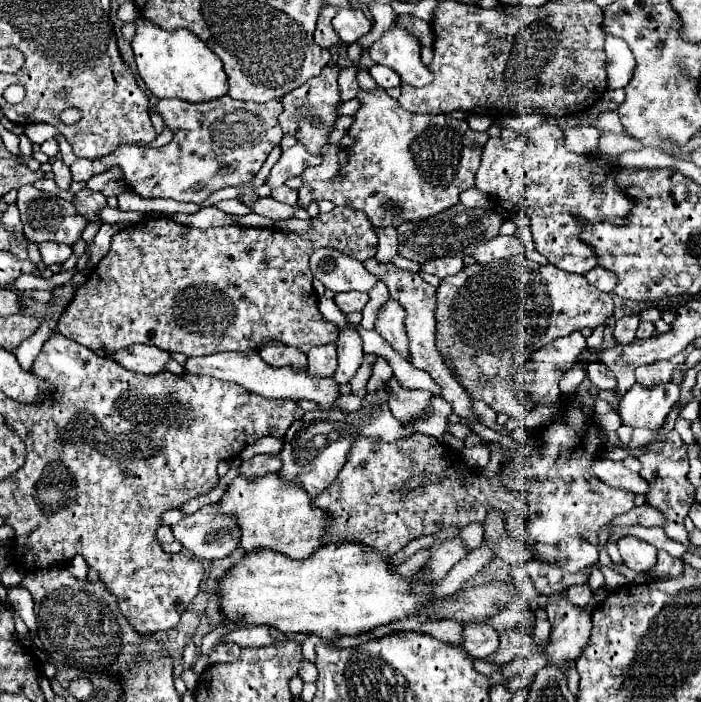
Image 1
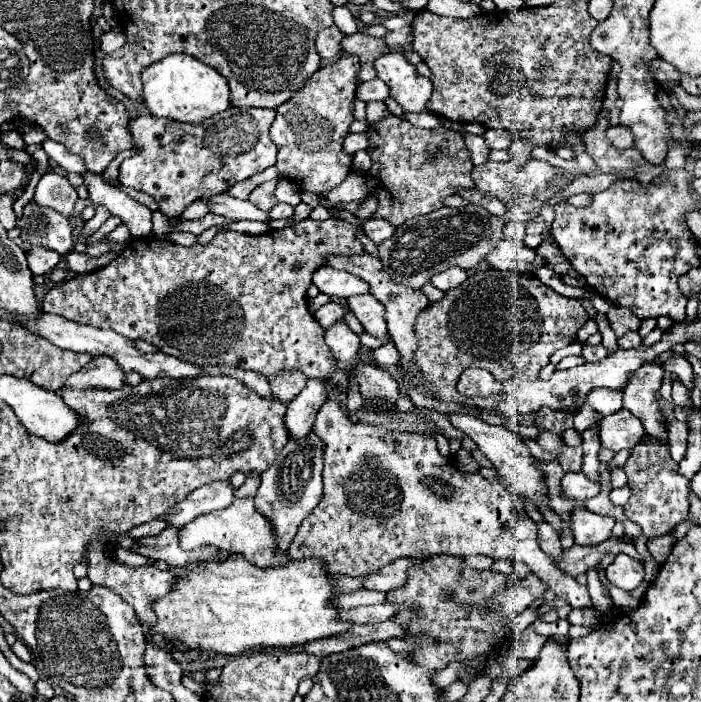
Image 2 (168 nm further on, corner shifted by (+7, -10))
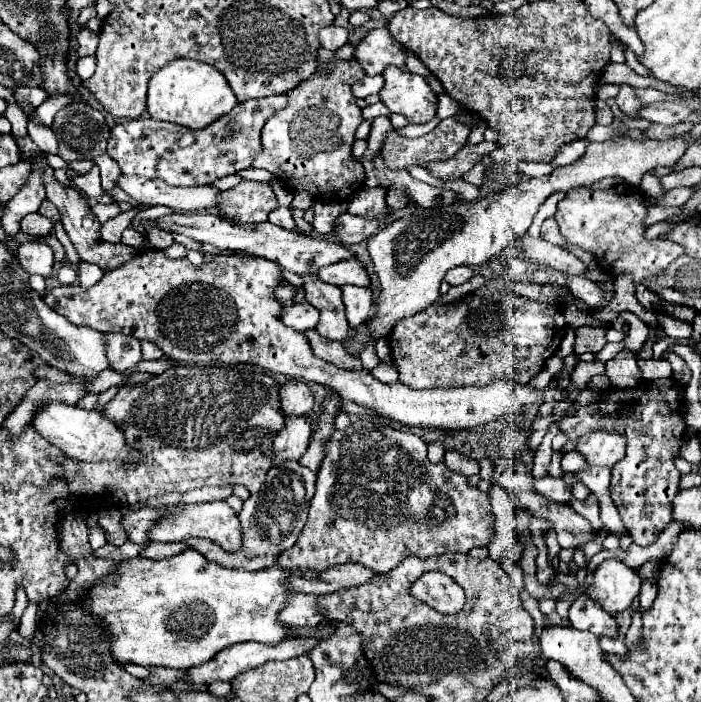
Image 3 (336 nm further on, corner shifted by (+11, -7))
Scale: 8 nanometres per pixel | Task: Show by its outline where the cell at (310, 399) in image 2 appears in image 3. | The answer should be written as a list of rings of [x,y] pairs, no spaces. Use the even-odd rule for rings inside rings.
[[[285,417],[285,429],[273,441],[273,465],[283,461],[299,461],[307,451],[311,437],[311,423],[307,417]]]

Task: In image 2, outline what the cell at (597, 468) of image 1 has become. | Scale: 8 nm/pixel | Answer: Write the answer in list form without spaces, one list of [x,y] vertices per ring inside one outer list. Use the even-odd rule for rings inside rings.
[[[567,472],[561,480],[561,488],[573,500],[589,500],[599,494],[599,484],[589,480],[583,472]]]

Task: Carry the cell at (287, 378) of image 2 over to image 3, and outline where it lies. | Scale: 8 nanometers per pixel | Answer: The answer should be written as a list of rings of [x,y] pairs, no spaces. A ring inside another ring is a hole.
[[[287,381],[281,385],[281,407],[283,411],[295,415],[309,415],[313,411],[313,395],[307,383],[301,381]]]

